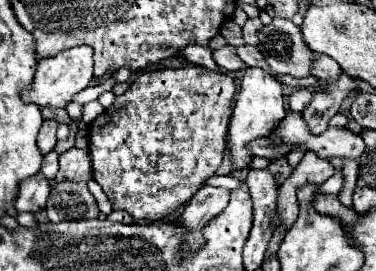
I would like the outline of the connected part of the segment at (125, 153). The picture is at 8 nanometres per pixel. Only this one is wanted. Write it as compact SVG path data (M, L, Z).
M201 66L165 68L143 72L129 90L113 100L113 104L89 126L89 148L93 160L93 178L107 194L113 210L125 210L135 220L157 222L187 204L191 196L211 178L225 154L225 136L233 112L235 82L221 70Z

